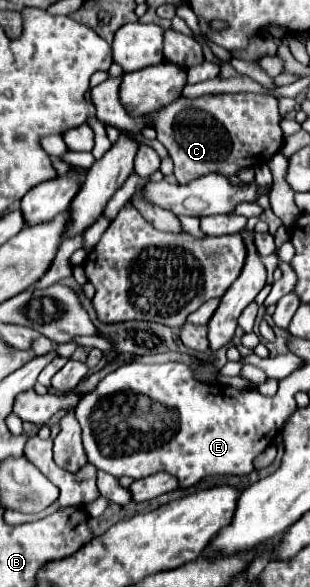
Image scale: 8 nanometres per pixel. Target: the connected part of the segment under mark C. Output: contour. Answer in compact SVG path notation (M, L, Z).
M123 74L117 78L109 78L103 84L91 88L91 98L97 108L97 118L103 124L111 124L121 130L131 130L131 132L141 132L145 126L155 128L159 134L159 142L169 150L173 164L175 164L175 178L179 184L187 184L199 176L205 176L207 172L223 172L225 176L235 176L239 168L243 166L261 166L269 162L273 154L279 152L281 142L283 142L283 132L281 132L281 118L277 110L277 100L267 94L253 94L253 92L239 92L239 94L203 94L199 98L185 98L181 96L179 100L167 104L161 110L155 110L145 116L129 116L129 112L123 108L119 100L119 86L121 86Z

